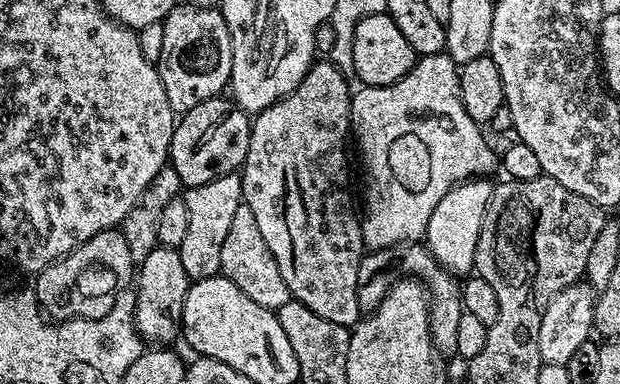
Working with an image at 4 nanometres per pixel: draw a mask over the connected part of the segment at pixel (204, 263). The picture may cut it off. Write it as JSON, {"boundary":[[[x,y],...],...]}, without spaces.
{"boundary":[[[238,172],[225,174],[216,180],[208,180],[208,184],[191,186],[185,191],[184,197],[188,208],[188,232],[184,235],[184,244],[176,247],[184,264],[184,272],[188,272],[191,282],[217,278],[220,274],[220,251],[224,239],[228,237],[228,228],[236,208],[244,205],[242,175]]]}

